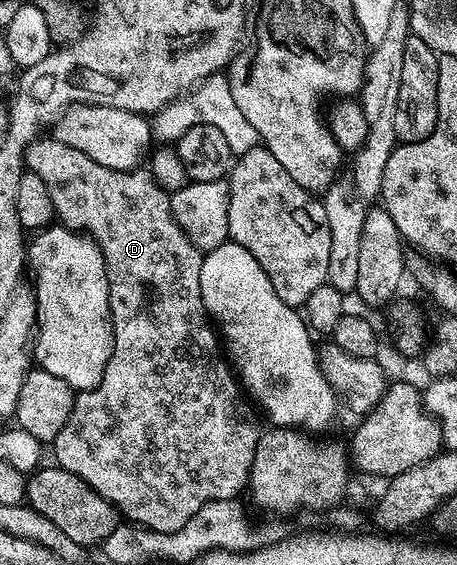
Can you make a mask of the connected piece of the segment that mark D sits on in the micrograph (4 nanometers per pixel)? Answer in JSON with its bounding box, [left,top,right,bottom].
[25,138,263,532]

